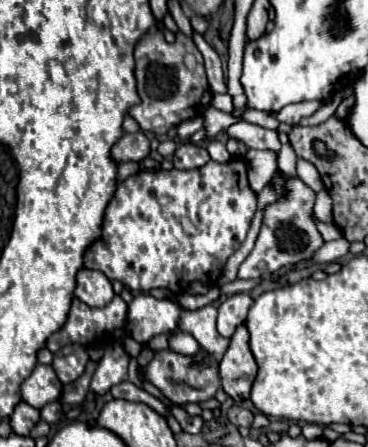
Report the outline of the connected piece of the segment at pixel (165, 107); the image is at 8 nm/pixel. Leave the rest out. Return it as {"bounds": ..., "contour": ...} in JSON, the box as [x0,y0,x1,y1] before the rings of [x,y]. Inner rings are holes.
{"bounds":[128,30,212,134],"contour":[[[150,30],[148,34],[142,36],[142,40],[136,44],[136,50],[134,50],[134,58],[136,58],[136,82],[138,82],[138,96],[140,96],[140,104],[132,106],[128,112],[130,116],[140,124],[142,130],[146,132],[154,132],[154,134],[166,134],[170,128],[178,126],[180,122],[184,120],[190,120],[190,118],[196,118],[196,116],[202,116],[208,106],[210,106],[210,100],[212,100],[212,90],[206,82],[206,72],[204,72],[204,60],[202,60],[202,54],[198,52],[196,44],[192,42],[190,36],[182,34],[182,32],[176,32],[176,40],[172,44],[168,44],[164,40],[164,34],[160,30]],[[188,54],[196,54],[196,68],[190,70],[186,66],[186,56]]]}

